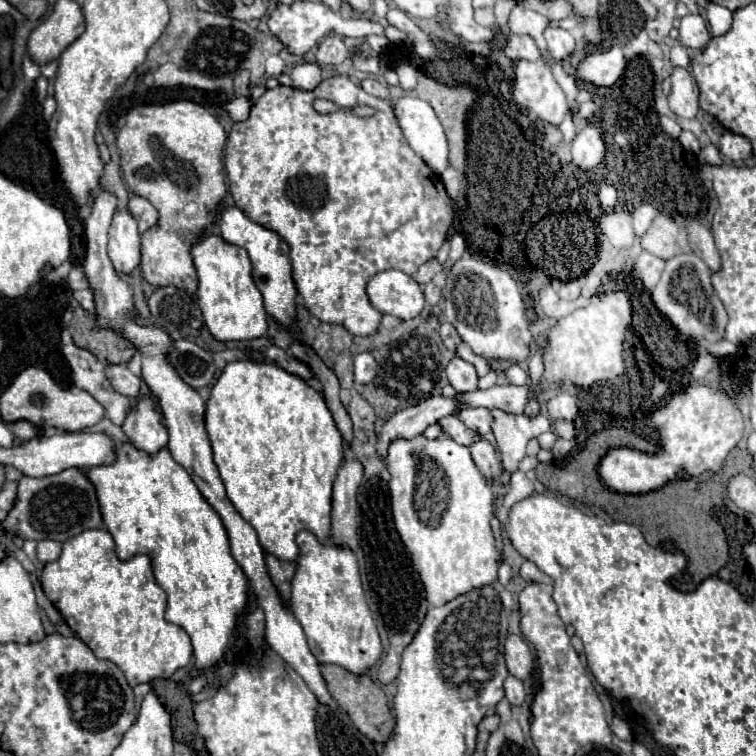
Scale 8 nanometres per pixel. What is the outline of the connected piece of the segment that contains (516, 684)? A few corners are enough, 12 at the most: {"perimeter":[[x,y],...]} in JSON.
{"perimeter":[[515,676],[505,680],[505,696],[511,706],[525,702],[523,682]]}

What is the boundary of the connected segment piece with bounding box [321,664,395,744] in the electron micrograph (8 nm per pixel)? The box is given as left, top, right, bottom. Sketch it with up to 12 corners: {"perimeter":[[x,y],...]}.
{"perimeter":[[321,666],[327,690],[351,722],[385,744],[395,718],[365,676]]}

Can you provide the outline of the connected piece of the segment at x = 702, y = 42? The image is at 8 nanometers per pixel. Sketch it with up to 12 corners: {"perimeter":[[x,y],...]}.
{"perimeter":[[689,14],[679,24],[679,42],[703,50],[711,40],[705,20]]}

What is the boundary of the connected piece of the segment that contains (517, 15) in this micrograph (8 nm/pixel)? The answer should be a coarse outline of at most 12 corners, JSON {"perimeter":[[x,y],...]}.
{"perimeter":[[517,4],[509,16],[513,34],[543,42],[549,20]]}

